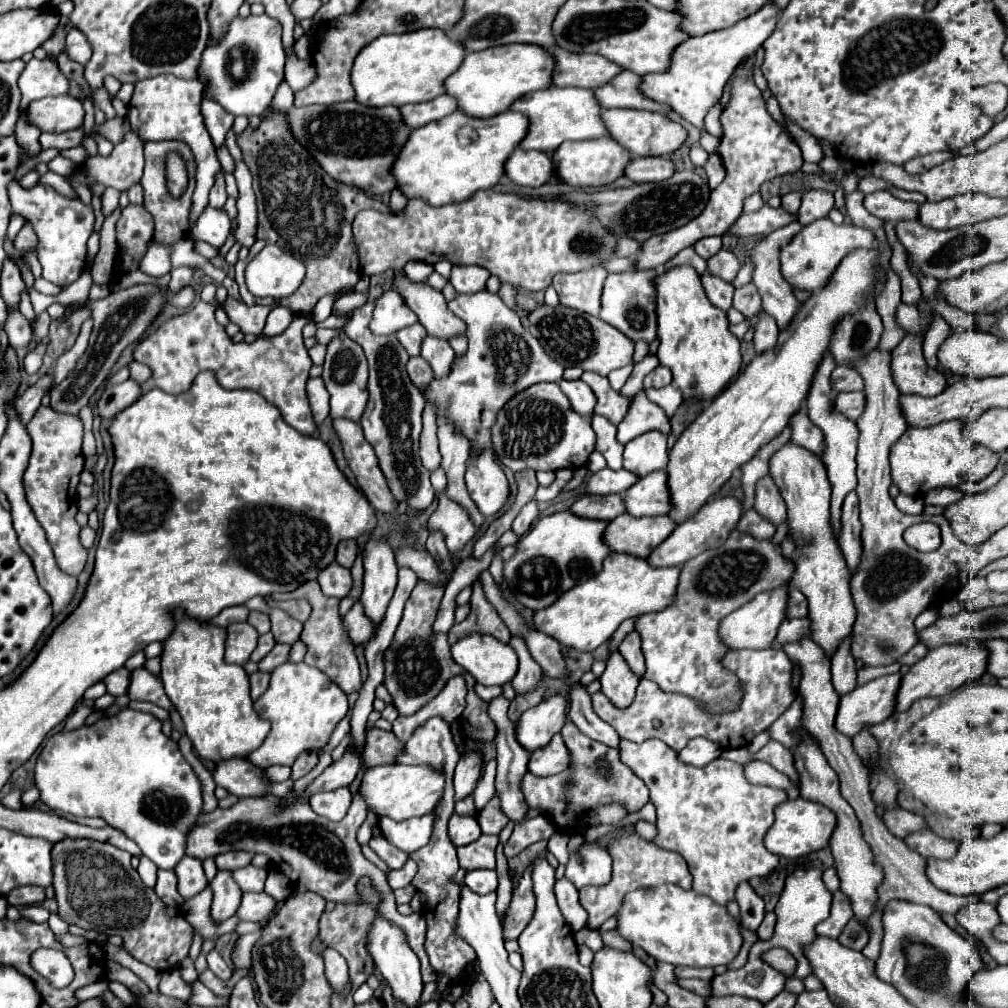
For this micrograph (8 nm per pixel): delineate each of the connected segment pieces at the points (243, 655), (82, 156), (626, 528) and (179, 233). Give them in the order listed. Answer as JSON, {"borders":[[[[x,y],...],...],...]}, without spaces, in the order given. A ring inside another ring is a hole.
{"borders":[[[[237,622],[227,626],[227,650],[225,650],[225,662],[245,666],[249,662],[251,652],[257,646],[257,630],[253,630],[247,622]]],[[[82,145],[62,150],[60,154],[72,160],[77,165],[82,165],[89,157],[87,150]]],[[[621,514],[609,522],[605,542],[613,552],[647,558],[675,528],[677,524],[669,522],[669,516],[633,518],[631,514]]],[[[169,140],[169,142],[145,142],[145,172],[141,178],[141,186],[145,190],[145,208],[155,218],[155,234],[153,234],[155,244],[171,246],[189,234],[189,214],[191,214],[191,204],[193,204],[191,198],[195,189],[195,173],[195,160],[183,142],[173,142],[173,140]],[[169,152],[183,154],[183,160],[186,163],[189,181],[187,190],[181,198],[173,198],[165,186],[165,180],[163,180],[163,168],[165,168]]]]}

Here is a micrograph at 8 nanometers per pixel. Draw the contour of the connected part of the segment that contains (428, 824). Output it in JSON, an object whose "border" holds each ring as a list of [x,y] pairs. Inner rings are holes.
{"border":[[[433,814],[411,818],[407,822],[393,822],[391,818],[379,818],[379,828],[393,846],[405,852],[415,852],[429,842],[433,830]]]}

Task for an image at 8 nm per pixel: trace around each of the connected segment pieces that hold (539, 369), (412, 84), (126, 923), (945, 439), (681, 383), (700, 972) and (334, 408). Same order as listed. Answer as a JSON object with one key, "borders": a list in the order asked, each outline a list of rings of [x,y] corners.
{"borders":[[[[481,290],[475,294],[457,294],[449,302],[449,310],[467,324],[465,336],[469,340],[469,346],[467,346],[465,354],[455,356],[449,376],[433,378],[429,388],[423,390],[423,396],[429,402],[433,402],[437,416],[445,414],[449,418],[449,422],[453,422],[455,430],[459,434],[465,434],[465,438],[471,440],[471,456],[467,460],[467,472],[465,472],[467,490],[471,494],[471,500],[477,504],[479,512],[483,516],[493,516],[507,504],[509,494],[511,494],[505,472],[503,472],[501,464],[495,462],[495,450],[493,450],[493,442],[491,442],[491,434],[489,434],[489,430],[493,428],[493,422],[497,420],[497,410],[501,410],[501,406],[505,406],[505,402],[509,402],[509,398],[513,398],[513,394],[519,394],[533,384],[559,382],[563,376],[563,366],[553,362],[545,354],[545,350],[541,350],[541,344],[537,342],[537,338],[533,338],[529,334],[529,330],[523,326],[523,322],[519,318],[519,314],[513,308],[509,308],[499,298],[499,294],[493,294],[489,290]]],[[[437,28],[381,36],[373,44],[365,46],[355,58],[351,76],[355,100],[365,106],[405,106],[429,102],[445,94],[445,76],[453,74],[465,56],[465,46],[461,46],[461,42],[451,42],[451,38]]],[[[63,838],[53,844],[53,888],[59,916],[67,924],[121,934],[127,952],[155,968],[175,968],[189,954],[193,928],[177,908],[165,906],[131,868],[131,854],[89,838]]],[[[963,420],[941,422],[931,428],[907,428],[905,434],[891,448],[891,478],[901,494],[923,496],[933,488],[955,488],[963,482],[983,480],[989,476],[999,460],[993,450],[971,442],[963,436]]],[[[673,266],[653,278],[657,290],[657,358],[671,368],[673,382],[685,398],[715,398],[741,370],[739,340],[729,332],[727,314],[713,306],[693,266]]],[[[675,966],[675,976],[715,976],[713,968],[687,968],[687,966]]],[[[339,334],[327,344],[327,356],[323,364],[323,374],[321,374],[327,392],[331,394],[331,418],[349,418],[349,420],[359,420],[359,416],[365,410],[365,404],[369,400],[367,392],[367,360],[363,354],[363,348],[353,342],[347,334]]]]}

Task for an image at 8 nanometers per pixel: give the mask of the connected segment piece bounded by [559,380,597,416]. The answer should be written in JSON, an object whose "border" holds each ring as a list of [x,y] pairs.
{"border":[[[561,380],[559,386],[567,394],[567,398],[571,400],[571,406],[577,414],[583,414],[583,416],[593,414],[593,406],[597,400],[593,398],[593,392],[589,390],[589,386],[583,380],[573,380],[573,382]]]}

